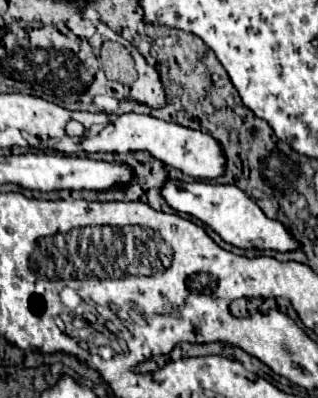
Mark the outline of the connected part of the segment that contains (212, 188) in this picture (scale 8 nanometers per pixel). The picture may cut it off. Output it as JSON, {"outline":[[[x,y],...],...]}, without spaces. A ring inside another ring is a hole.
{"outline":[[[167,180],[161,188],[161,196],[169,208],[181,214],[191,214],[209,228],[213,228],[227,244],[237,248],[259,248],[259,250],[277,250],[289,252],[299,246],[299,242],[287,232],[287,228],[267,218],[261,208],[237,186],[233,184],[209,184],[209,182],[181,182]]]}

